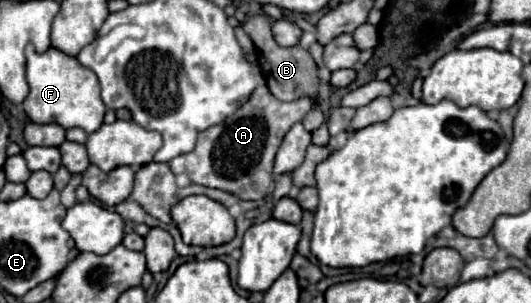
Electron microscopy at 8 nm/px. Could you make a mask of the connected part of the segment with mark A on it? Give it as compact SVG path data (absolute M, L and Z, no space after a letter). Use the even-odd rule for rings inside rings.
M262 85L254 91L248 103L244 103L234 115L222 121L220 129L218 125L214 125L202 131L196 149L186 155L174 157L174 161L170 161L170 169L176 175L186 173L192 183L214 187L240 199L264 199L274 191L272 165L284 135L314 107L316 103L308 97L292 103L278 101L274 99L274 95L270 95L268 87Z

